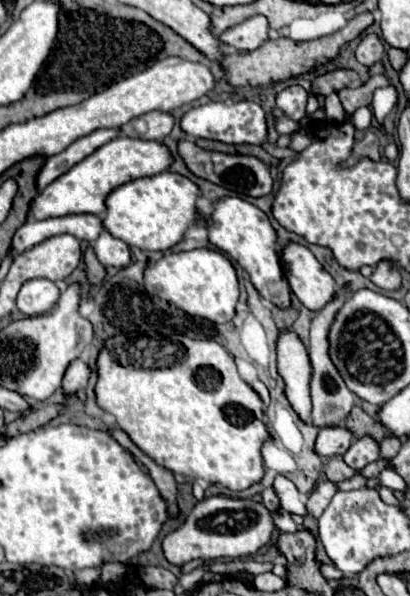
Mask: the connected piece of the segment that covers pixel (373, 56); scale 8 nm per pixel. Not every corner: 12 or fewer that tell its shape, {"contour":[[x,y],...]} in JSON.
{"contour":[[363,38],[355,56],[361,64],[373,66],[381,60],[381,38]]}

